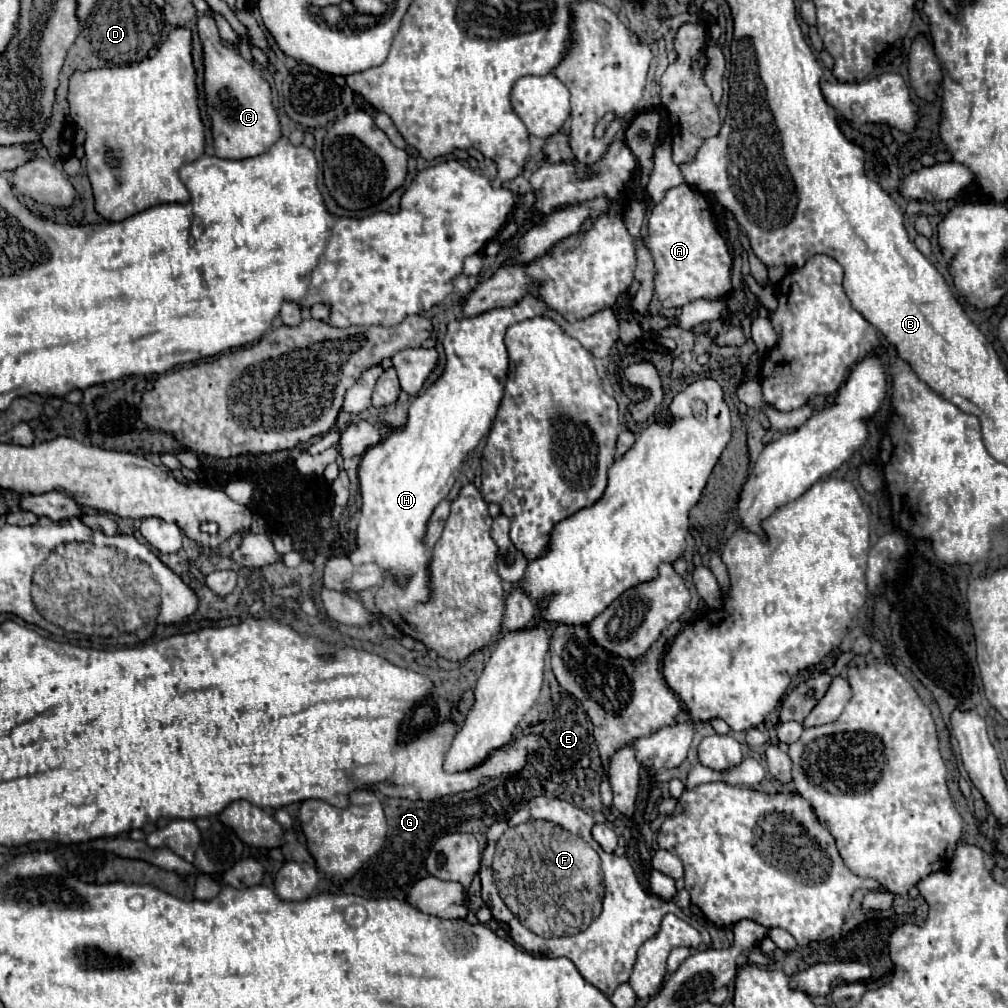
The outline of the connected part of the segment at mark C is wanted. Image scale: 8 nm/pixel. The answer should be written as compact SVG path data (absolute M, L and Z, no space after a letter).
M211 15L199 17L199 37L205 53L205 93L207 111L213 125L215 153L221 159L247 159L269 151L269 147L281 137L277 113L271 105L271 89L263 79L263 71L249 65L233 47L219 43L217 25Z

